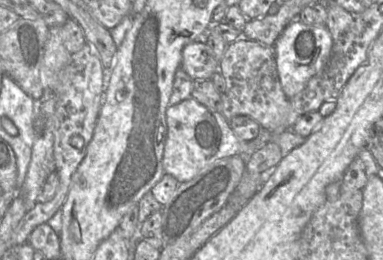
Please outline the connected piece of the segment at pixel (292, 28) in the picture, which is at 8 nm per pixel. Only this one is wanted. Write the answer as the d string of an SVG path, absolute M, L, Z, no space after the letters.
M291 21L284 28L273 47L279 81L287 98L290 99L304 90L309 80L327 62L332 46L333 39L326 26Z

